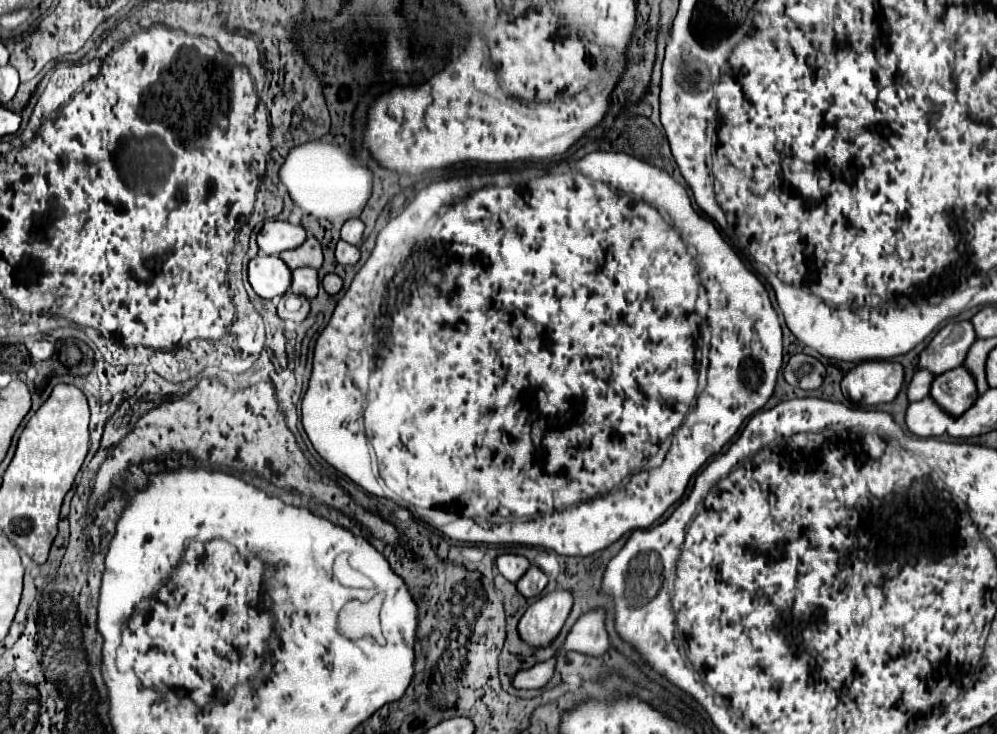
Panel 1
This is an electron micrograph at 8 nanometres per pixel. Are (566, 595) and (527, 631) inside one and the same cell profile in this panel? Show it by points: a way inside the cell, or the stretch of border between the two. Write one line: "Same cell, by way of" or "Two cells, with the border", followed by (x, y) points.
Same cell, by way of (551, 600), (532, 618)

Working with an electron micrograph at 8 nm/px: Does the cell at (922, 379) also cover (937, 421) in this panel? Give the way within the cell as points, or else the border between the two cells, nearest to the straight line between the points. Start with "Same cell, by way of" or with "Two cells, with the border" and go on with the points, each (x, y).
Two cells, with the border (910, 403), (924, 400), (924, 398), (927, 398), (929, 395)

